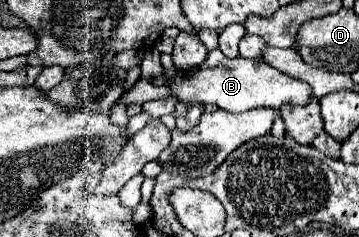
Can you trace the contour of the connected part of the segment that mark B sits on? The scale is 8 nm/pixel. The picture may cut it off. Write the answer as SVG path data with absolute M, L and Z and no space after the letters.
M213 49L205 63L199 67L199 71L189 73L189 75L177 75L171 71L169 77L169 87L177 95L177 99L187 101L187 103L213 103L225 111L231 113L241 113L249 109L259 109L259 107L273 107L279 109L285 103L291 105L307 105L315 95L309 83L293 79L269 63L253 61L253 59L227 59L219 49Z

